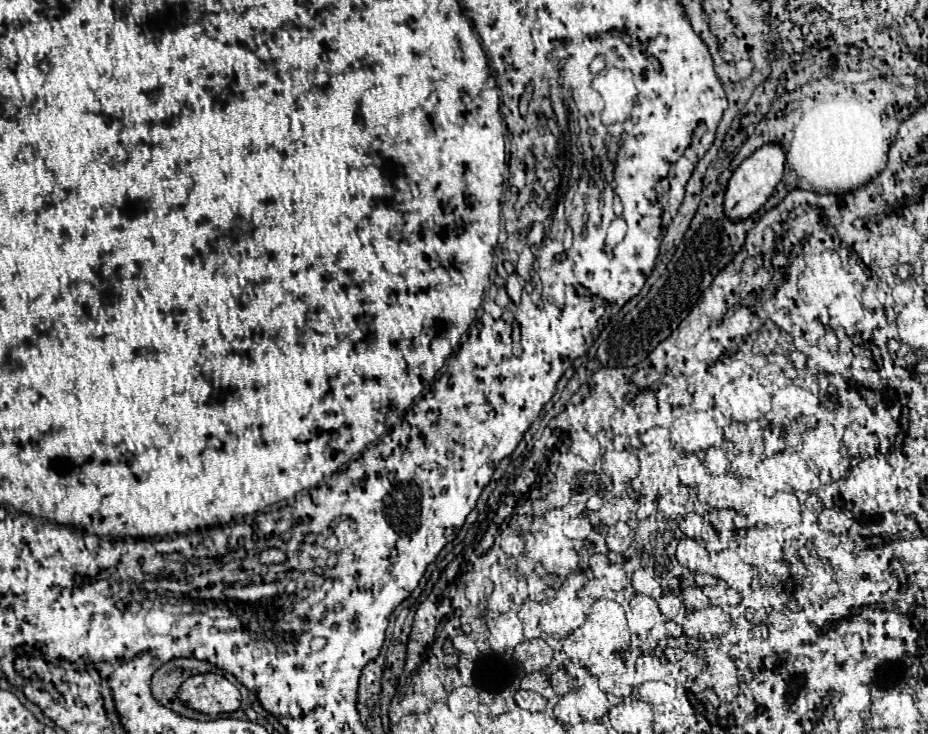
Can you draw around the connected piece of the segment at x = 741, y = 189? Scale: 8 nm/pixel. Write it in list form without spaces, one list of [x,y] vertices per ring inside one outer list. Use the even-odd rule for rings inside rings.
[[[766,143],[740,163],[740,167],[732,173],[726,195],[724,195],[724,211],[728,211],[730,219],[746,219],[768,201],[774,187],[780,183],[780,179],[784,175],[784,161],[786,161],[786,153],[782,149],[782,145]]]

